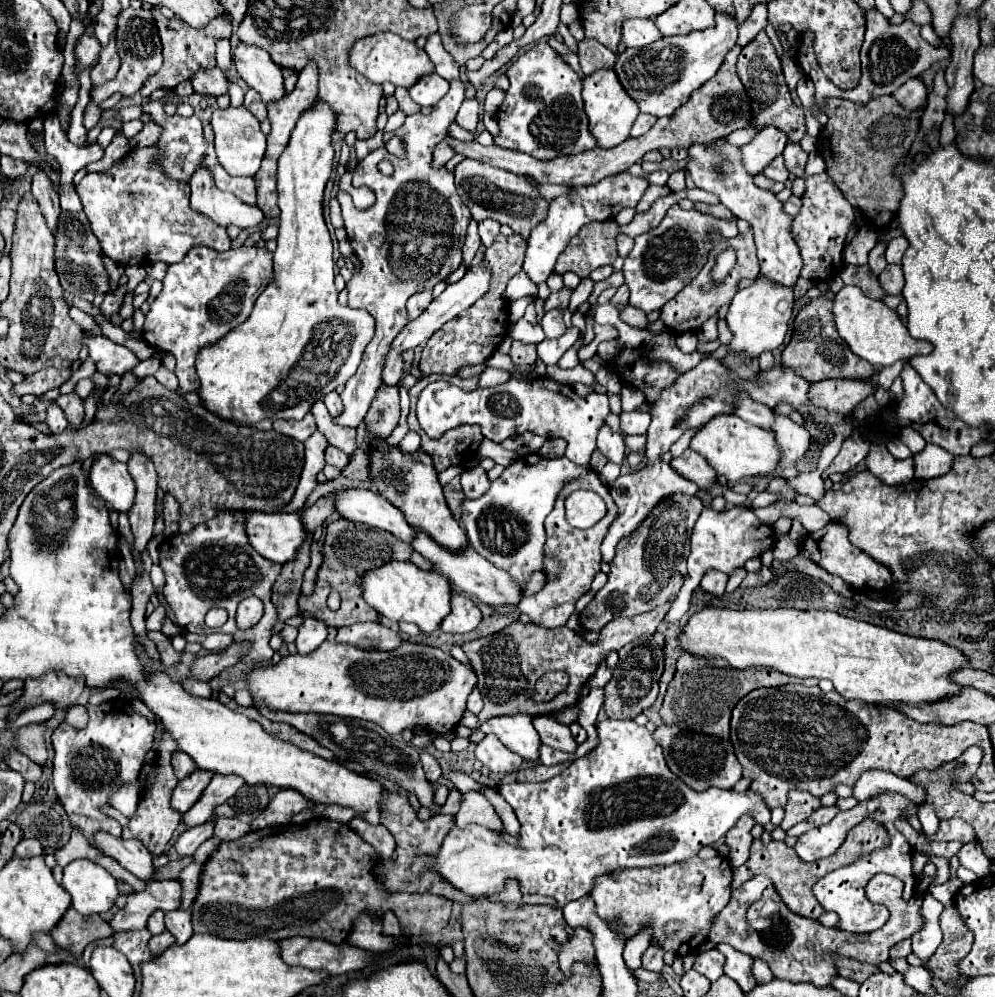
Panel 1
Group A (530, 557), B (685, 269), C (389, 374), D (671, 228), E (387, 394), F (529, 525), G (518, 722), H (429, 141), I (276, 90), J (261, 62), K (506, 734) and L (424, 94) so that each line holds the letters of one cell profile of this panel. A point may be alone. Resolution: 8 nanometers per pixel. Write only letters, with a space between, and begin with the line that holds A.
A F
B D
C
E
G K
H
I J
L

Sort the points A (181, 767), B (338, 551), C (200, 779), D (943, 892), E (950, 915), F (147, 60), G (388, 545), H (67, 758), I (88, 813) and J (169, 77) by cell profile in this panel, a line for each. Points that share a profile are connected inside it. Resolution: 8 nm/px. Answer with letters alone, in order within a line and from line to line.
A
B G
C
D
E
F
H I
J

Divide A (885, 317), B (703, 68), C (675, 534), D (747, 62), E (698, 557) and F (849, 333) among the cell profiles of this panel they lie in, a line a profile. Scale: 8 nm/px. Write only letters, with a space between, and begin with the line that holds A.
A F
B
C
D
E

